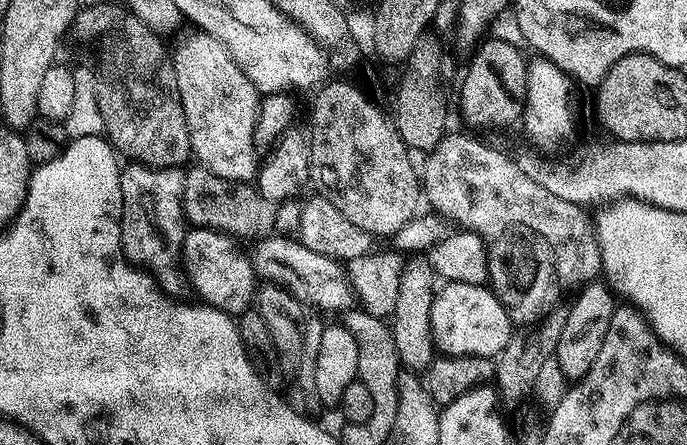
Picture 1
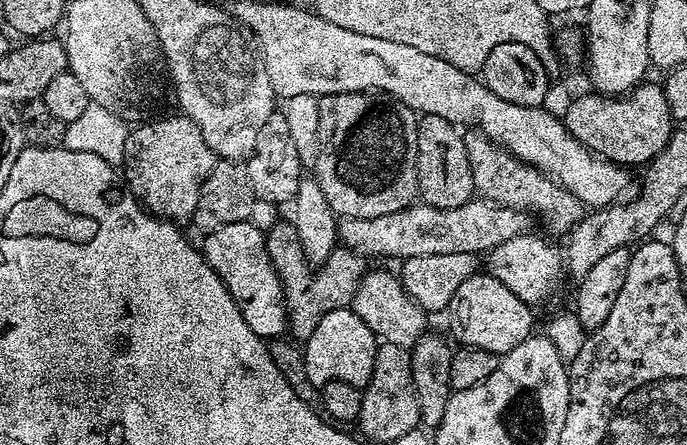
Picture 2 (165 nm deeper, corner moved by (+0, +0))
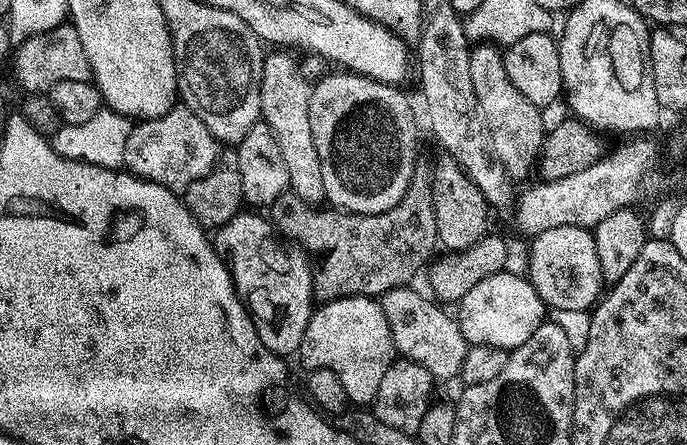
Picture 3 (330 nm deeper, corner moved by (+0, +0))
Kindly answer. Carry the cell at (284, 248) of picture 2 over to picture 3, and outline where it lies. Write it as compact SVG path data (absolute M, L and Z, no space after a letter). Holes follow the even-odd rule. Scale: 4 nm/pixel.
M286 190L272 201L270 219L283 239L299 244L314 257L312 287L321 301L350 295L379 298L391 288L407 285L412 272L427 265L433 259L432 251L437 251L432 205L427 199L415 200L414 196L403 196L385 212L363 216L343 210L319 212L319 207Z

